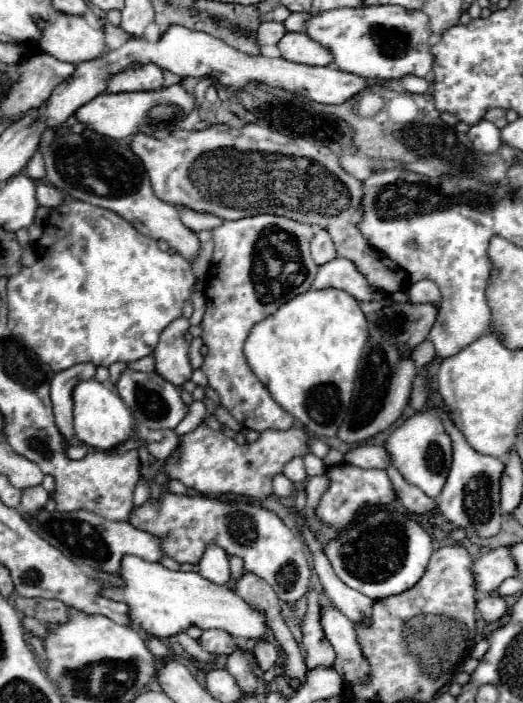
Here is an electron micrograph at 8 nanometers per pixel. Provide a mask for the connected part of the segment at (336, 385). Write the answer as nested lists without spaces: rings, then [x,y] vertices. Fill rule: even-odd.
[[[310,289],[284,303],[276,313],[272,313],[264,321],[256,323],[246,339],[244,355],[256,377],[262,381],[262,385],[268,389],[270,383],[268,391],[274,397],[274,401],[288,413],[292,413],[308,433],[316,437],[336,437],[350,407],[368,333],[368,321],[362,315],[354,297],[340,289]]]

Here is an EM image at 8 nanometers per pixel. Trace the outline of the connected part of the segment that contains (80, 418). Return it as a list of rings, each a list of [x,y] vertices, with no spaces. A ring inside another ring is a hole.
[[[96,379],[82,381],[74,389],[74,431],[76,437],[96,449],[112,449],[134,433],[134,417],[114,389]]]

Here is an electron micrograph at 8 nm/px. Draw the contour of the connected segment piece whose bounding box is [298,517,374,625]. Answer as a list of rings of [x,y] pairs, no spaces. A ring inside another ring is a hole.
[[[304,517],[298,519],[298,525],[304,529],[304,539],[312,551],[312,557],[314,557],[314,569],[320,577],[320,583],[322,583],[322,589],[324,593],[334,601],[336,609],[342,611],[352,623],[362,623],[362,625],[370,625],[370,617],[372,617],[372,605],[374,605],[374,599],[358,593],[356,589],[350,589],[346,583],[342,583],[338,579],[338,575],[334,573],[328,557],[324,555],[322,551],[322,543],[314,539],[314,535],[308,531],[306,523],[304,523]]]

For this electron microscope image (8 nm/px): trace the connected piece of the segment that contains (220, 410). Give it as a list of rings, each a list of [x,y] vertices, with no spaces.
[[[218,405],[215,409],[214,416],[217,418],[217,420],[222,424],[230,428],[231,430],[235,432],[239,432],[242,429],[242,425],[238,423],[230,413],[224,407],[221,405]]]

